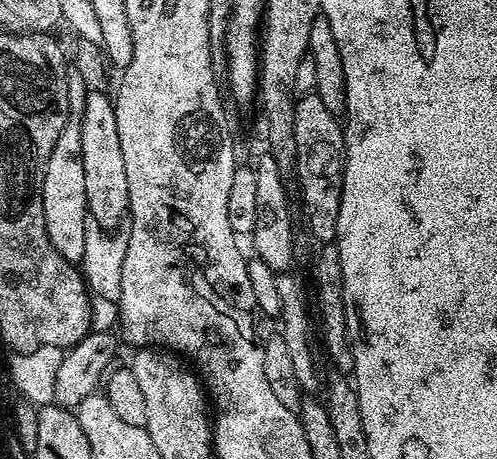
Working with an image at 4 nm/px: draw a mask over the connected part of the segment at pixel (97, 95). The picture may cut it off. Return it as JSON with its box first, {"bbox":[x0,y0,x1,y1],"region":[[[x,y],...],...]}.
{"bbox":[79,90,129,228],"region":[[[88,90],[79,125],[90,218],[105,228],[118,228],[122,224],[119,222],[122,219],[124,222],[129,215],[129,180],[125,177],[125,153],[121,153],[121,139],[117,137],[117,117],[112,98],[102,91]]]}

